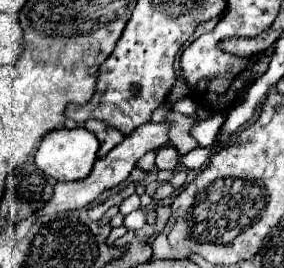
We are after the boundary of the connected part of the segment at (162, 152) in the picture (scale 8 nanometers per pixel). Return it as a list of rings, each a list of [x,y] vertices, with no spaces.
[[[162,147],[156,155],[158,169],[176,169],[178,165],[178,151],[174,147]]]

